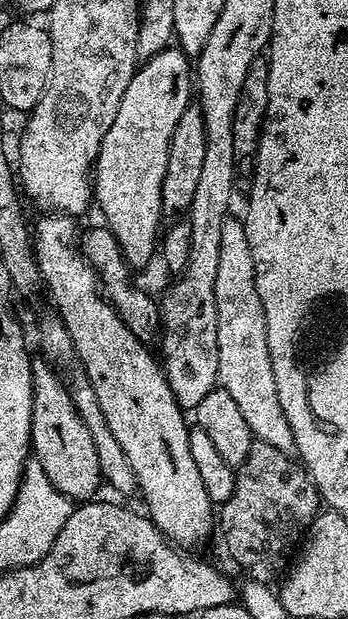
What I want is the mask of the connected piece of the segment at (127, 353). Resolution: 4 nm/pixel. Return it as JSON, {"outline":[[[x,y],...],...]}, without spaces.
{"outline":[[[53,212],[47,215],[47,218],[40,219],[32,226],[34,255],[42,273],[42,285],[45,292],[50,293],[50,298],[54,301],[53,309],[62,317],[64,328],[68,328],[68,336],[72,336],[77,358],[82,362],[84,372],[96,392],[96,400],[100,400],[100,412],[104,412],[104,420],[108,420],[112,436],[116,436],[120,448],[124,448],[124,456],[128,456],[128,464],[132,464],[138,490],[146,501],[145,513],[156,529],[175,547],[198,546],[213,530],[215,533],[216,506],[210,501],[208,488],[204,488],[204,480],[200,480],[200,471],[196,469],[192,452],[188,449],[191,427],[186,426],[187,415],[174,398],[172,388],[162,375],[162,367],[156,361],[155,355],[153,358],[146,351],[149,350],[147,343],[141,342],[139,338],[132,336],[132,332],[128,332],[124,320],[102,293],[98,271],[75,245],[75,219]]]}

